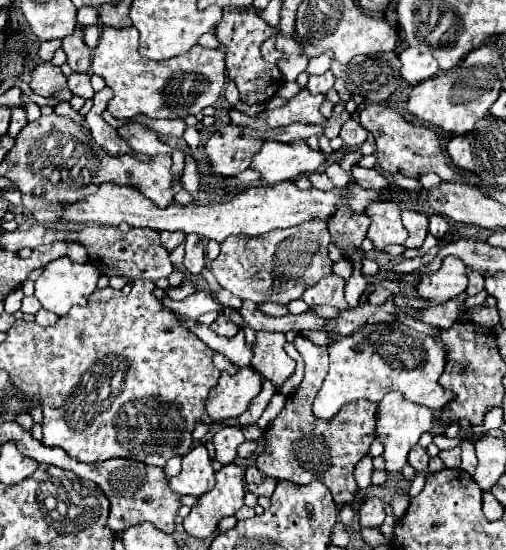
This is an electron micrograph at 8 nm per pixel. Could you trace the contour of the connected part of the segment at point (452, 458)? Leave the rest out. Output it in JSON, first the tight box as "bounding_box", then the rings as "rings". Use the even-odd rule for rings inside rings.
{"bounding_box":[439,447,461,469],"rings":[[[459,447],[447,449],[447,451],[439,451],[439,457],[445,463],[445,467],[455,467],[457,469],[461,465],[461,449]]]}

